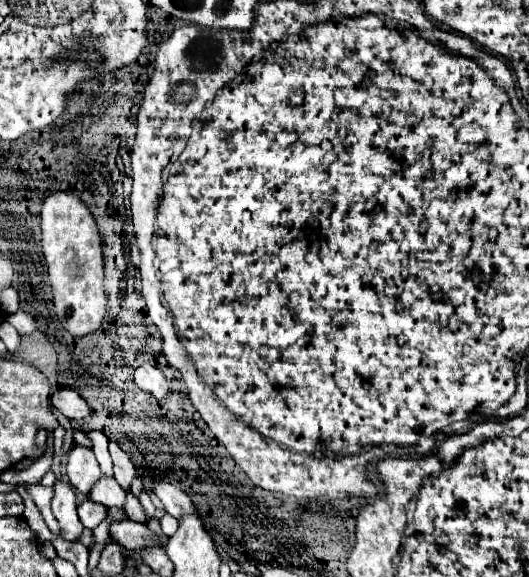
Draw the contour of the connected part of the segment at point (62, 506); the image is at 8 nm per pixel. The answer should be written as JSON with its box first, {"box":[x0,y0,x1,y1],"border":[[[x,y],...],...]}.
{"box":[52,480,82,542],"border":[[[58,480],[54,484],[52,512],[54,512],[56,520],[60,522],[64,538],[70,542],[76,542],[82,532],[82,524],[76,514],[76,490],[72,488],[72,484],[68,484],[64,480]]]}

